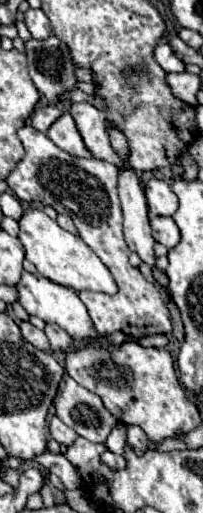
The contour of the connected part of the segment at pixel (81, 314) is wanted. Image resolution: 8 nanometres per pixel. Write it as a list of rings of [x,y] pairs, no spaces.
[[[24,272],[22,274],[22,280],[18,284],[18,294],[20,294],[20,304],[24,306],[24,310],[28,314],[36,314],[38,318],[42,318],[44,322],[52,322],[52,324],[58,324],[62,330],[66,330],[76,342],[86,342],[86,340],[108,340],[110,344],[114,346],[120,346],[124,344],[128,338],[126,334],[122,332],[114,332],[114,334],[108,334],[108,336],[100,336],[96,330],[94,330],[94,324],[92,324],[92,318],[84,306],[84,302],[78,298],[78,294],[72,290],[72,288],[66,288],[66,286],[60,286],[40,274],[28,274]]]

